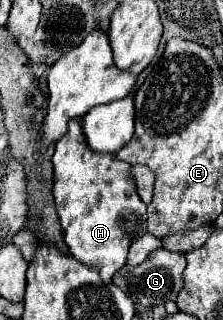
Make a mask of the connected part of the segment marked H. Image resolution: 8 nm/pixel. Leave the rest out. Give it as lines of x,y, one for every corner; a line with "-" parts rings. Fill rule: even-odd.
71,120
63,138
57,140
53,166
53,196
63,226
65,244
77,260
99,266
101,278
109,282
113,274
125,266
131,240
137,240
147,232
147,206
139,198
129,176
131,166
111,154
95,154
85,144
79,120
-
131,214
135,214
137,218
125,218

